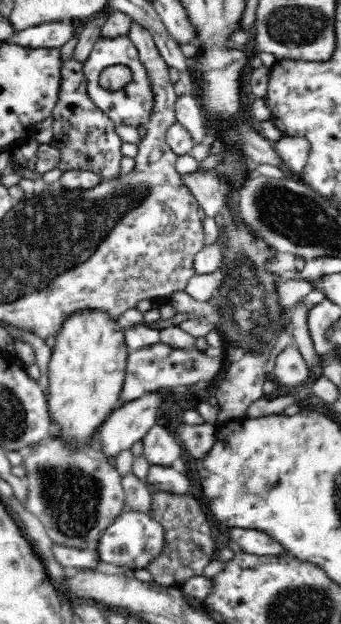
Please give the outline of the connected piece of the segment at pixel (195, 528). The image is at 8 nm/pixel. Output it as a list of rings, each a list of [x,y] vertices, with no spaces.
[[[151,489],[151,496],[153,508],[150,516],[166,529],[166,545],[162,555],[158,555],[152,563],[148,563],[147,568],[159,585],[181,588],[191,577],[204,576],[206,565],[218,555],[216,537],[210,519],[204,511],[204,505],[192,496],[190,491],[178,495]]]

